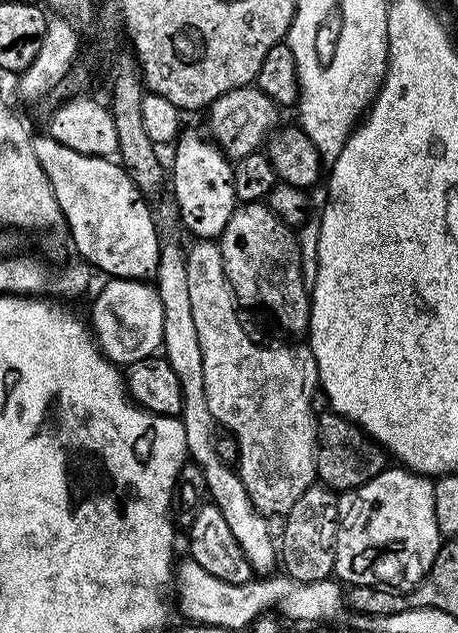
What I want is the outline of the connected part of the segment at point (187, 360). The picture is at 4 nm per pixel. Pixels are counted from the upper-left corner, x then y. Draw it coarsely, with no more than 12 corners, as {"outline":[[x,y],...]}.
{"outline":[[161,240],[154,283],[162,353],[180,381],[187,456],[251,570],[278,545],[241,477],[216,452],[185,248]]}

